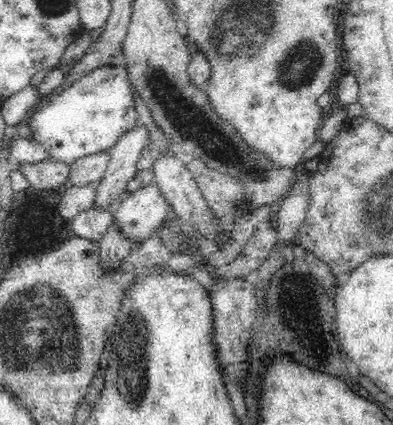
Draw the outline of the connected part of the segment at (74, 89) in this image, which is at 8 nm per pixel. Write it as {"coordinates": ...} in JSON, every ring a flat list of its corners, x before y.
{"coordinates":[[107,64,41,98,27,124,36,143,55,161,70,165,85,156,110,152,120,134,137,120,127,69]]}

